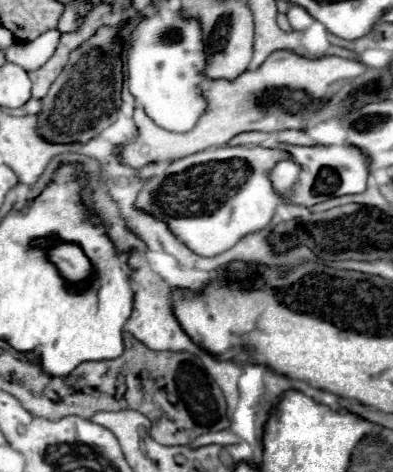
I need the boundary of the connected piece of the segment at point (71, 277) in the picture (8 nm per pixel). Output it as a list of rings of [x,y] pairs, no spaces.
[[[39,240],[37,244],[47,248],[49,260],[57,266],[57,270],[61,272],[61,276],[71,282],[75,288],[85,288],[87,286],[87,278],[91,274],[91,264],[87,260],[87,256],[83,256],[83,250],[77,244],[55,244],[55,242],[47,242],[47,240]]]

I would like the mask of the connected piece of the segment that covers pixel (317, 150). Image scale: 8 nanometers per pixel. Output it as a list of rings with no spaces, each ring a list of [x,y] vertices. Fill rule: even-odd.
[[[341,144],[341,146],[285,146],[285,148],[287,148],[287,150],[289,150],[289,152],[291,152],[291,156],[293,156],[293,158],[291,158],[291,160],[283,160],[283,162],[279,162],[279,164],[275,164],[275,168],[273,168],[273,170],[271,170],[271,174],[269,174],[269,176],[271,176],[271,180],[273,180],[273,184],[275,184],[275,190],[277,190],[277,192],[279,192],[279,194],[281,194],[281,196],[287,196],[287,198],[289,198],[289,202],[293,202],[293,204],[301,204],[301,206],[313,206],[313,204],[319,204],[319,202],[323,202],[323,200],[327,200],[327,198],[333,198],[333,196],[345,196],[345,194],[359,194],[359,192],[365,192],[365,188],[367,188],[367,178],[369,178],[369,156],[367,156],[367,154],[365,154],[365,152],[363,152],[363,150],[361,150],[361,148],[357,148],[357,146],[353,146],[353,144]],[[323,168],[331,168],[331,170],[335,170],[335,172],[337,172],[337,174],[339,174],[339,186],[325,186],[325,188],[323,188],[323,186],[321,186],[321,174],[319,174],[319,170],[323,170]]]

